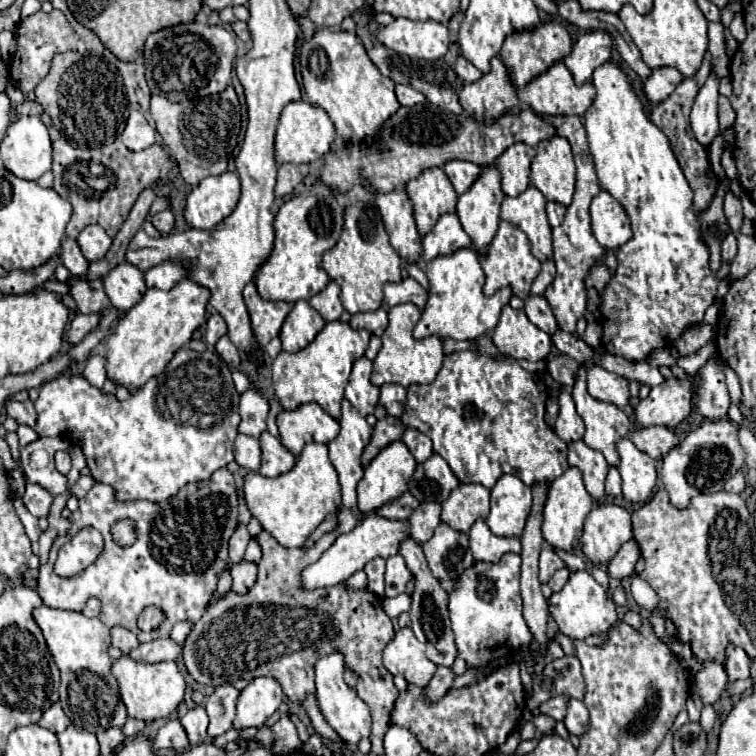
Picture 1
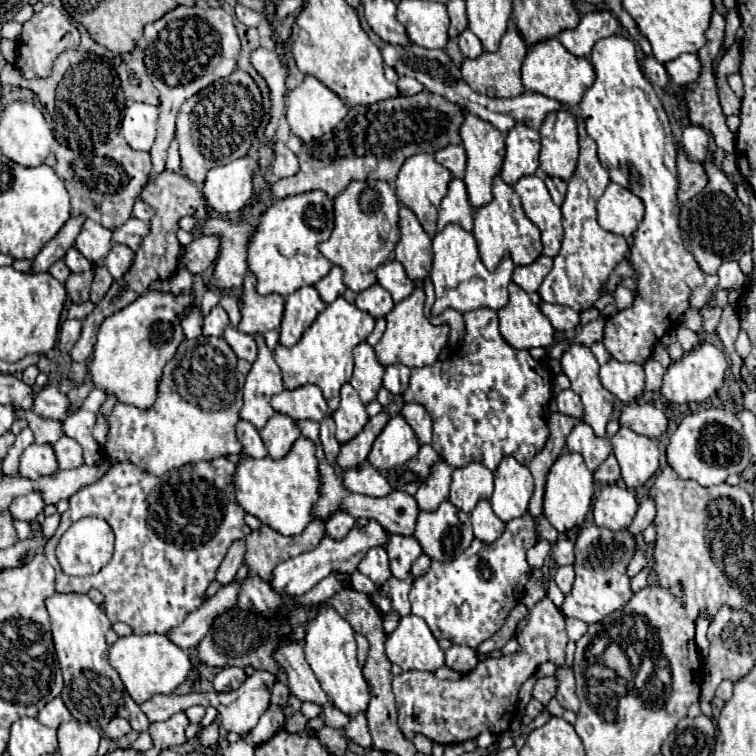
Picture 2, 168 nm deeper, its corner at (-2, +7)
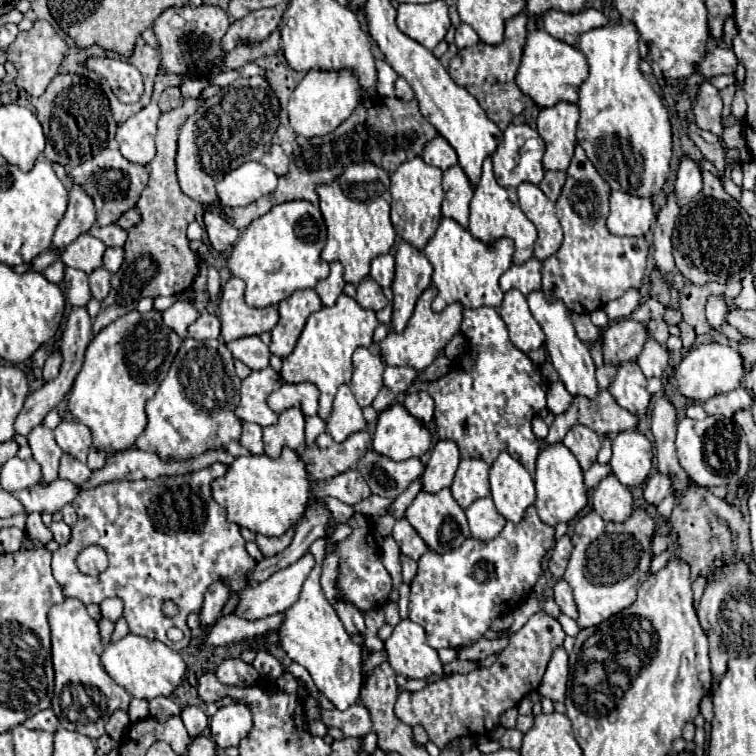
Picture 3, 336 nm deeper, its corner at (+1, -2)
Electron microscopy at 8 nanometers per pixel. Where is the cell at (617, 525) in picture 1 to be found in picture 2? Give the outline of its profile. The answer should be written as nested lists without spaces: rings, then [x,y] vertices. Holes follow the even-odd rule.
[[[607,484],[593,504],[593,522],[609,530],[623,530],[633,522],[637,512],[635,494],[617,484]]]

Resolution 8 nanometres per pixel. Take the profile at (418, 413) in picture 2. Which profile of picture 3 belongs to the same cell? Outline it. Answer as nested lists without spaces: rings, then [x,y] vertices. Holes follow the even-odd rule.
[[[412,393],[412,395],[406,395],[404,407],[406,407],[406,411],[414,419],[418,419],[424,425],[428,425],[432,421],[434,405],[432,405],[432,397],[428,397],[428,393]]]

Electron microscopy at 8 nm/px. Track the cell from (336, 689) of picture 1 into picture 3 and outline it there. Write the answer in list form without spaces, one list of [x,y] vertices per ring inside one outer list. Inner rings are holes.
[[[324,539],[314,541],[310,553],[314,553],[316,565],[304,581],[300,599],[286,611],[286,621],[280,625],[280,643],[282,649],[288,653],[288,657],[300,663],[310,673],[318,691],[326,699],[330,699],[336,709],[344,711],[358,701],[358,693],[362,685],[362,675],[360,675],[362,647],[350,641],[350,635],[346,633],[342,621],[338,619],[336,611],[322,593],[320,571],[322,571],[322,559],[326,555],[326,541]]]

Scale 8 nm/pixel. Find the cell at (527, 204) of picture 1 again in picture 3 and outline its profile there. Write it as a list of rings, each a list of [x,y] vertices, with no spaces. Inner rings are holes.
[[[522,183],[518,187],[518,199],[522,213],[536,225],[538,241],[534,245],[534,257],[544,261],[554,255],[562,245],[562,227],[556,217],[554,203],[540,191],[538,185]]]

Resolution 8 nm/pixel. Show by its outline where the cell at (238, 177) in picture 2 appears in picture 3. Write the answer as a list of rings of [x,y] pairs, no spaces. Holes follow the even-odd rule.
[[[250,161],[230,171],[216,183],[216,195],[224,207],[246,207],[276,189],[276,175],[258,161]]]

